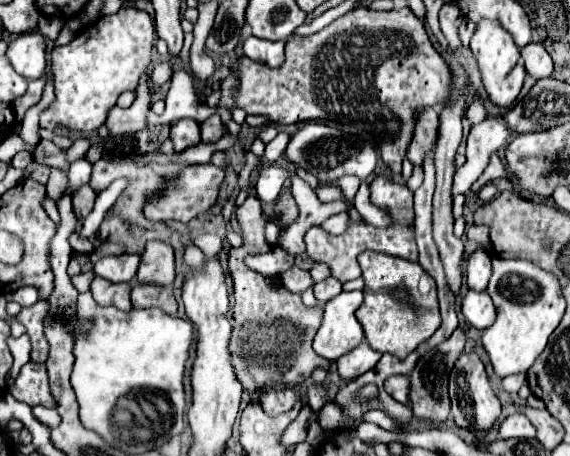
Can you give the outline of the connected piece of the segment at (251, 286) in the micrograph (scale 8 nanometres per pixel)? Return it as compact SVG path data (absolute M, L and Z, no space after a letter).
M248 196L247 200L237 208L237 222L241 226L241 236L245 244L237 250L229 252L229 270L233 276L233 294L235 294L235 308L233 308L233 334L231 334L231 356L233 368L237 378L241 380L243 388L247 386L265 386L265 384L301 384L305 378L311 376L315 368L329 368L329 360L317 356L311 348L311 342L321 326L323 306L305 308L299 294L289 292L287 288L269 290L263 276L253 272L245 266L243 258L247 254L263 254L269 252L269 244L265 242L263 230L269 218L261 212L261 202L257 196Z

